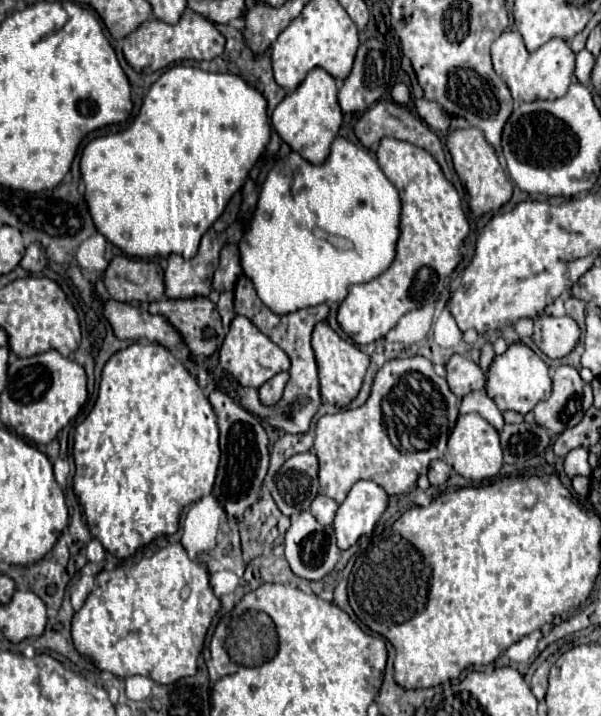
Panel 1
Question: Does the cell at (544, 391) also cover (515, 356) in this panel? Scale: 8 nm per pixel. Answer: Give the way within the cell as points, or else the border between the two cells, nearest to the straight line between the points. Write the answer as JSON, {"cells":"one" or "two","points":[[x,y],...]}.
{"cells":"one","points":[[526,374]]}

